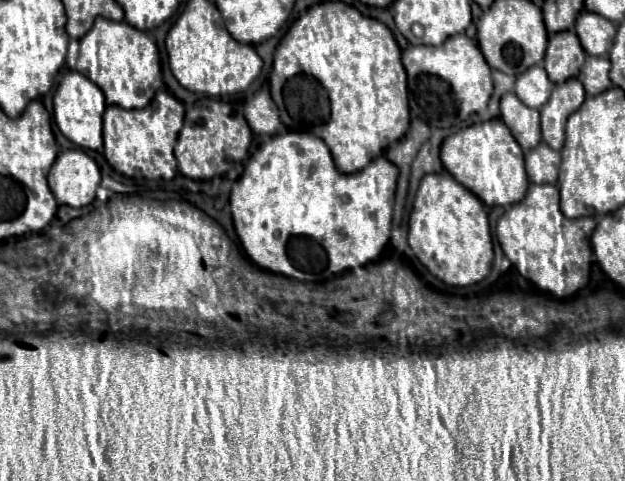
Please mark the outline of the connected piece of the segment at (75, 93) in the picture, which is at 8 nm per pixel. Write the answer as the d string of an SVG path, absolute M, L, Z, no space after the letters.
M67 72L61 84L57 86L55 98L53 98L53 116L57 128L63 132L65 138L69 138L73 144L87 148L87 150L101 150L103 148L103 126L101 126L101 116L105 112L105 98L99 86L95 86L89 78L85 78L79 72Z

